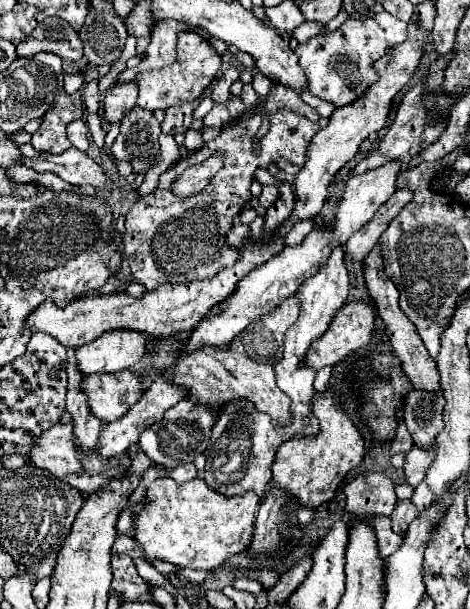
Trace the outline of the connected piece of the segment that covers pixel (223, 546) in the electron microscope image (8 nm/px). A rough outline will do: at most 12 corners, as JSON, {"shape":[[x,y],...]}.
{"shape":[[150,483],[132,535],[148,563],[214,569],[252,541],[258,497]]}

